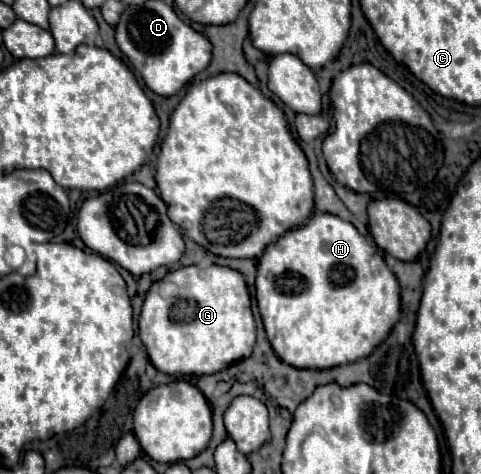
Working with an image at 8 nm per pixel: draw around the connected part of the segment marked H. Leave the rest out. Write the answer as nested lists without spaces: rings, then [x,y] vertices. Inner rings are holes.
[[[315,211],[301,227],[269,243],[257,263],[257,303],[273,351],[281,361],[299,369],[329,369],[367,357],[401,315],[399,283],[385,265],[383,253],[353,223],[323,211]]]

